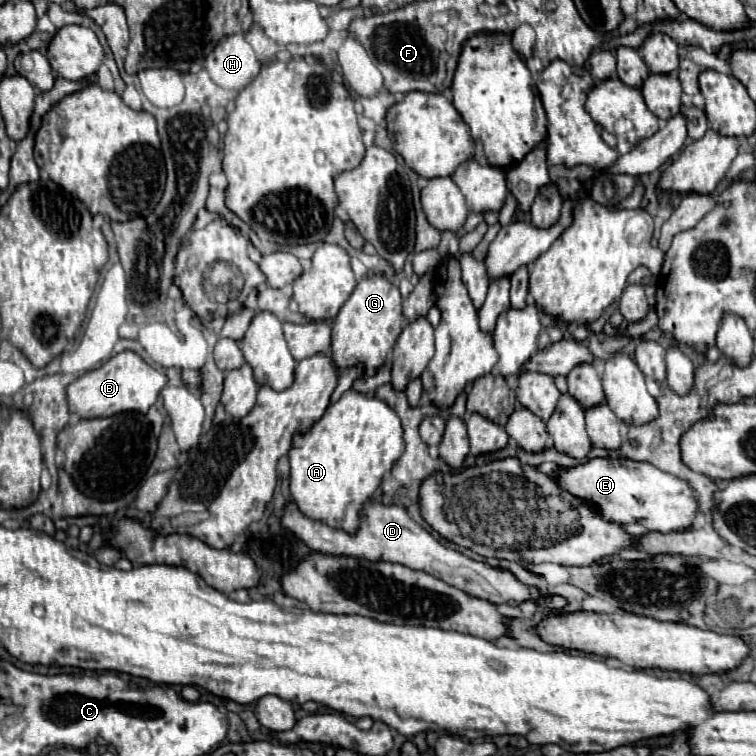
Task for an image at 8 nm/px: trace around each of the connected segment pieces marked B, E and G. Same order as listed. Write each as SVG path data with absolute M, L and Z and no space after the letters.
M122 351L102 363L98 369L86 371L74 383L70 383L70 387L66 387L66 399L70 403L70 413L76 413L80 419L106 417L122 411L146 413L148 407L156 403L166 383L168 377L162 371L150 367L140 355L134 351Z
M590 459L584 465L566 469L556 477L560 487L570 491L574 497L598 507L606 521L632 523L640 521L648 531L672 533L686 531L698 515L698 499L692 487L666 471L660 471L652 463L638 463L630 459Z
M368 275L364 277L350 299L342 305L336 325L332 327L332 349L330 357L334 359L334 367L338 371L364 365L364 375L376 375L378 367L388 359L390 349L394 347L398 335L402 331L402 297L398 287L394 287L384 275Z

